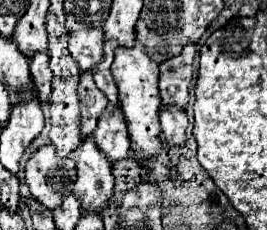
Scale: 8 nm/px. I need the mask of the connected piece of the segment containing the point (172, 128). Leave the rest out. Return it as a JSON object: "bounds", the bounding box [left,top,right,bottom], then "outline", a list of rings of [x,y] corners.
{"bounds":[160,105,188,145],"outline":[[[178,105],[162,107],[160,123],[162,123],[162,133],[168,145],[182,145],[182,141],[186,141],[188,117],[184,109],[178,109]]]}

